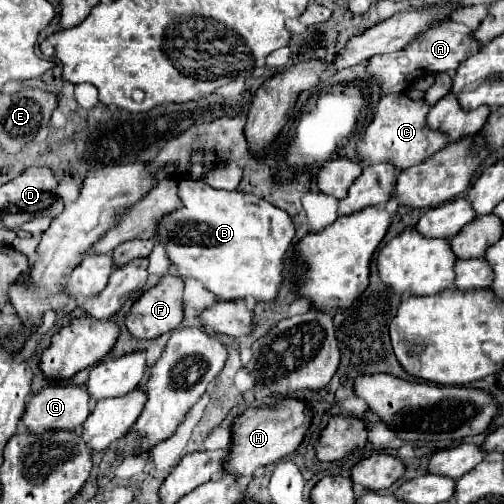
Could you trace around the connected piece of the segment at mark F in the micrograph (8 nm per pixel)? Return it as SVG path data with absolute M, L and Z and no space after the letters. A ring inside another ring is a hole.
M165 274L157 286L143 292L127 314L127 328L135 338L157 338L177 330L183 320L183 280Z

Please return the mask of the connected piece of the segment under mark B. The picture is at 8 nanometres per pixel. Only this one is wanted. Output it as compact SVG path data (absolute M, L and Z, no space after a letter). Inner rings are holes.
M181 180L179 196L183 200L183 208L179 208L179 212L171 212L171 216L167 216L163 224L159 224L159 242L165 246L171 262L179 268L177 274L181 278L193 276L207 290L211 290L217 298L223 300L237 300L249 296L265 302L275 300L285 280L289 248L295 236L295 226L289 214L253 194L215 190L203 180Z

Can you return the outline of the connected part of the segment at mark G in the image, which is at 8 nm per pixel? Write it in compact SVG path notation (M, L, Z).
M45 386L27 402L23 426L35 434L55 428L81 432L79 428L89 416L89 402L85 386Z

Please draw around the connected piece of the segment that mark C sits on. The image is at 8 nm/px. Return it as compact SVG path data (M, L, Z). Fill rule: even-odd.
M385 94L375 110L373 122L365 130L363 138L357 142L357 154L369 164L391 162L399 170L421 164L441 148L449 144L449 136L427 126L429 104L425 100L413 100L407 94Z

